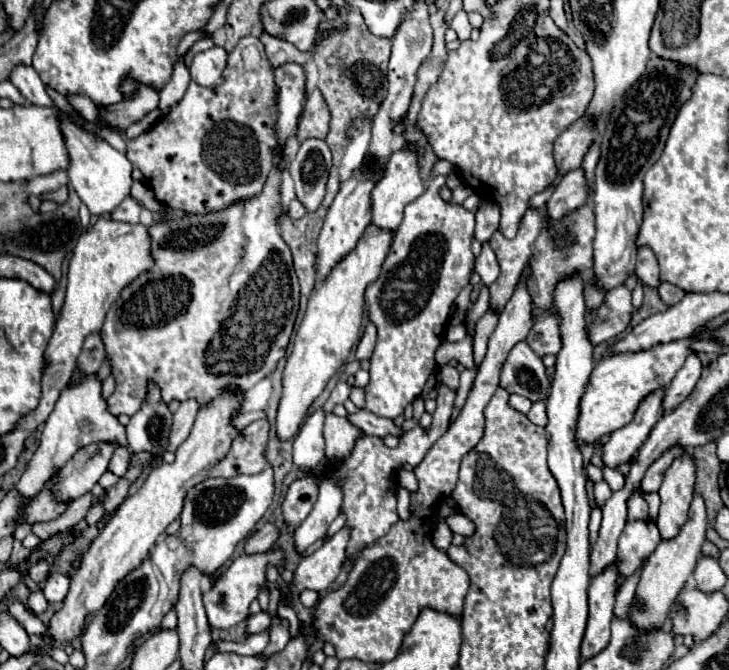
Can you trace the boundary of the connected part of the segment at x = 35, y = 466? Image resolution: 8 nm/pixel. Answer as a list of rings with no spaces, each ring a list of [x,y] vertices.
[[[75,372],[71,382],[75,382],[75,386],[67,386],[61,392],[61,398],[57,400],[55,410],[51,412],[51,416],[45,422],[39,446],[37,446],[31,462],[27,464],[21,480],[15,486],[17,494],[25,500],[25,504],[43,490],[45,482],[51,480],[51,476],[57,470],[61,470],[63,464],[79,448],[85,448],[87,444],[95,444],[95,442],[111,442],[117,446],[127,446],[125,426],[121,426],[119,420],[107,412],[105,400],[101,396],[101,382],[97,380],[97,376],[95,374],[81,376],[79,372]]]

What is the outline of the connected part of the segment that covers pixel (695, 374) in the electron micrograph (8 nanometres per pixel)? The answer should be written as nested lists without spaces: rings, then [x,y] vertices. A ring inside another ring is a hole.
[[[697,354],[687,356],[683,368],[675,374],[673,382],[667,386],[665,390],[665,402],[663,402],[663,412],[671,412],[673,408],[677,408],[695,388],[695,384],[701,378],[701,360]]]

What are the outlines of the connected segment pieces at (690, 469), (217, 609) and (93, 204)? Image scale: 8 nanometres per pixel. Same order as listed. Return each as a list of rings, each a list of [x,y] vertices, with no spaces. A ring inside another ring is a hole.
[[[687,452],[681,458],[673,460],[659,488],[661,506],[657,516],[657,528],[663,540],[675,538],[681,526],[687,522],[693,492],[695,492],[695,462],[693,456]]]
[[[263,552],[263,554],[253,554],[253,556],[239,556],[233,560],[233,564],[219,574],[219,578],[213,582],[213,586],[203,594],[203,604],[207,610],[209,626],[211,628],[221,628],[227,630],[231,626],[237,626],[249,616],[249,604],[257,598],[261,586],[265,586],[265,568],[267,562],[273,566],[279,566],[283,562],[283,552]]]
[[[63,118],[59,128],[65,138],[65,146],[69,154],[69,166],[67,166],[69,182],[73,184],[77,196],[87,204],[91,214],[105,214],[117,208],[121,200],[129,196],[129,188],[133,182],[131,178],[133,166],[129,158],[123,152],[111,148],[105,140],[97,138],[93,132],[87,132],[81,126],[77,126],[69,118]]]

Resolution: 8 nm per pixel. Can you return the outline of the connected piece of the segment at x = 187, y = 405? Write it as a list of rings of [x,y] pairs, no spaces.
[[[195,400],[181,402],[179,410],[173,414],[173,426],[171,426],[169,442],[167,442],[165,450],[175,452],[177,446],[189,436],[189,432],[193,428],[193,422],[195,422],[195,416],[197,416],[197,410],[199,410],[199,404]]]

